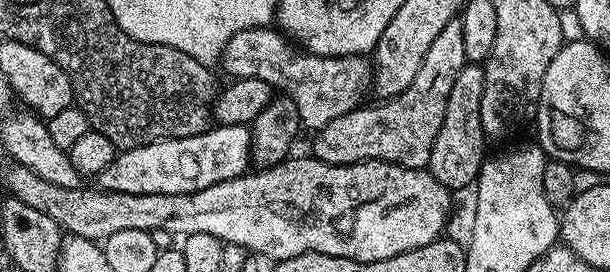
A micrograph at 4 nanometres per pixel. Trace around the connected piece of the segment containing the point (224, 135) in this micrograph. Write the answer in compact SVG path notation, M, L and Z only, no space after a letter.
M215 125L203 134L187 138L162 138L131 150L115 153L112 164L96 175L96 182L104 191L132 194L187 194L238 178L247 173L250 161L250 131L246 126Z

